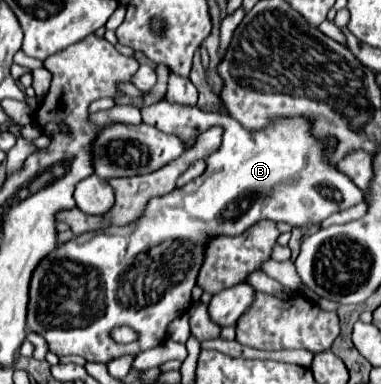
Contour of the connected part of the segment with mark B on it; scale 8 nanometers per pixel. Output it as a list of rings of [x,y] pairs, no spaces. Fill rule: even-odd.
[[[167,101],[141,109],[141,115],[145,123],[155,123],[155,127],[163,133],[185,139],[187,147],[193,147],[201,131],[207,131],[207,127],[223,127],[221,147],[215,155],[207,155],[207,169],[201,177],[163,197],[153,197],[143,215],[133,223],[77,235],[71,241],[57,245],[57,249],[53,249],[53,253],[37,265],[29,287],[27,327],[29,331],[41,335],[47,341],[49,351],[57,357],[81,355],[87,361],[109,363],[117,357],[137,355],[145,349],[161,345],[167,339],[169,323],[181,309],[185,311],[191,307],[191,291],[197,285],[197,275],[205,259],[205,247],[211,239],[221,235],[241,235],[247,227],[261,219],[271,219],[275,223],[285,221],[291,227],[303,227],[307,223],[319,225],[335,211],[349,209],[364,200],[364,192],[347,175],[327,163],[325,147],[309,133],[309,123],[305,119],[277,119],[265,131],[247,131],[229,115],[203,113],[197,107],[179,107]],[[117,327],[131,327],[137,333],[137,341],[129,345],[105,341],[105,335]]]

